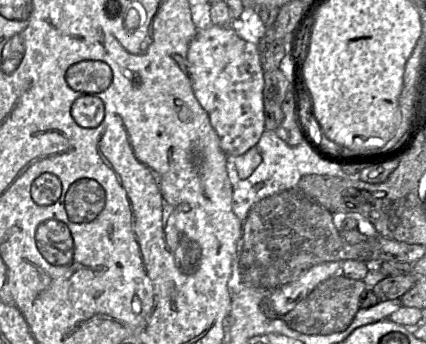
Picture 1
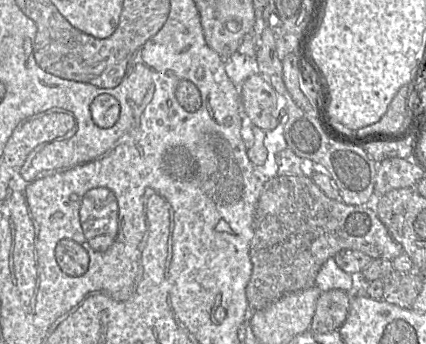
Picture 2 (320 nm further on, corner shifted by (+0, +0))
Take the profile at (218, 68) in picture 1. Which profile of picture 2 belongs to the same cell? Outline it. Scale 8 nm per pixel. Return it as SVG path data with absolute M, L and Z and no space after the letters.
M260 72L249 76L240 88L240 107L252 124L271 131L279 124L278 94Z

